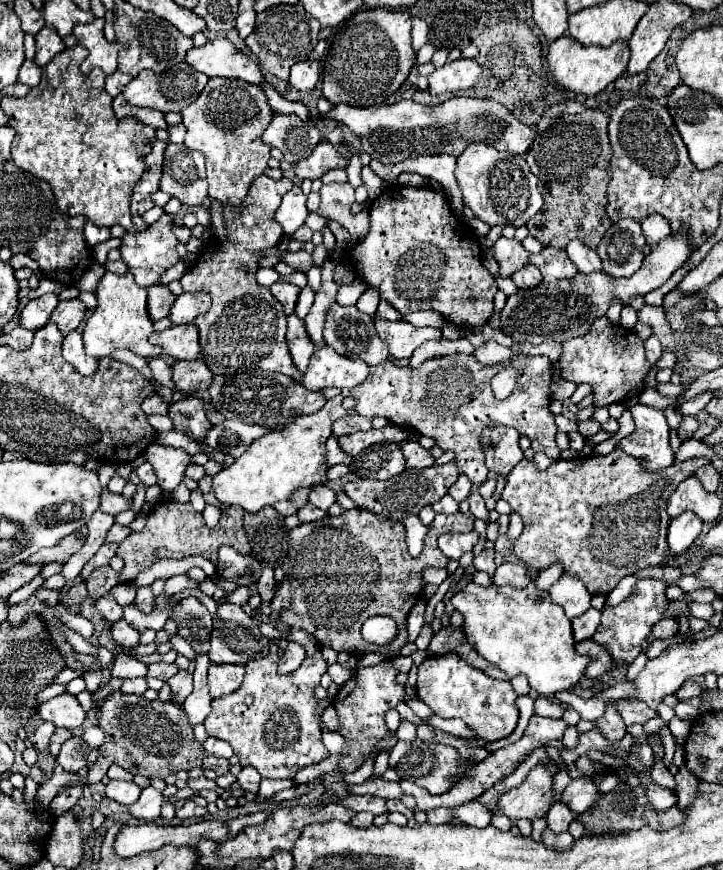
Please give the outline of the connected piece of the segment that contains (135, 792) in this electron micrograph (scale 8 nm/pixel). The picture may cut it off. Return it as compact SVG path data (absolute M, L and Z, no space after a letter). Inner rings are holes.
M111 780L105 786L105 796L109 800L115 800L119 804L133 804L141 795L141 788L135 782L125 782L125 780Z

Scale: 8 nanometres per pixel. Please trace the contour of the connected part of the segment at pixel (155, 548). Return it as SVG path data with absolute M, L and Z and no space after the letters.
M163 500L159 502L153 512L147 516L145 528L137 534L129 534L118 546L117 556L125 562L125 568L119 572L119 582L131 582L139 572L147 570L153 562L163 558L181 558L188 556L203 556L217 564L217 550L219 546L229 544L241 554L249 554L251 546L247 542L245 530L243 530L243 510L237 506L229 506L223 510L223 516L215 528L207 528L203 522L203 516L193 510L193 506L179 504L175 500Z

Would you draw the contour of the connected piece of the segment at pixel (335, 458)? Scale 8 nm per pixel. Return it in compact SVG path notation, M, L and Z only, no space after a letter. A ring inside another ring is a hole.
M331 434L329 440L327 440L327 464L333 466L333 464L349 464L353 458L343 454L343 450L339 450L339 442L337 438Z

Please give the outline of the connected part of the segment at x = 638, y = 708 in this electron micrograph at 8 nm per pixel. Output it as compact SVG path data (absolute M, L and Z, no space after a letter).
M617 700L617 706L619 706L619 714L623 716L623 720L625 720L625 724L629 726L629 724L645 724L647 720L651 720L651 718L657 718L657 712L655 710L651 710L651 708L647 708L643 702L637 702L637 700L623 700L623 702L619 702Z

